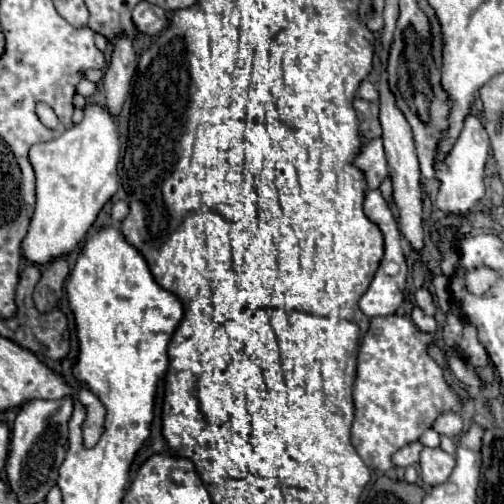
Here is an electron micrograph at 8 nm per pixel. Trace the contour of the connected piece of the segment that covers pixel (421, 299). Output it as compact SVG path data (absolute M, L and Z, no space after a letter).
M420 289L416 291L418 295L418 307L426 313L426 315L434 315L436 313L436 307L434 307L434 299L432 299L432 293L428 289Z

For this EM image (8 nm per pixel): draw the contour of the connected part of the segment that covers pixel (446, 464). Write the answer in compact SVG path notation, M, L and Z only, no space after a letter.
M424 447L422 455L420 455L420 475L422 475L422 481L426 485L442 485L452 469L454 469L454 457L444 453L442 449L428 449Z

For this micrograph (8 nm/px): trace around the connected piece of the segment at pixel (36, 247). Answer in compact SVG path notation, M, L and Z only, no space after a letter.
M88 105L82 123L64 131L58 139L32 145L30 163L36 173L36 207L22 241L22 255L30 263L44 265L78 247L98 211L118 191L118 153L114 117L98 105Z

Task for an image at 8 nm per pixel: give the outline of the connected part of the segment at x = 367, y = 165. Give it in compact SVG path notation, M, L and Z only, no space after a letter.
M372 139L368 141L360 153L354 159L354 165L364 173L368 189L378 189L382 179L388 175L386 167L386 157L384 157L384 147L382 139Z

